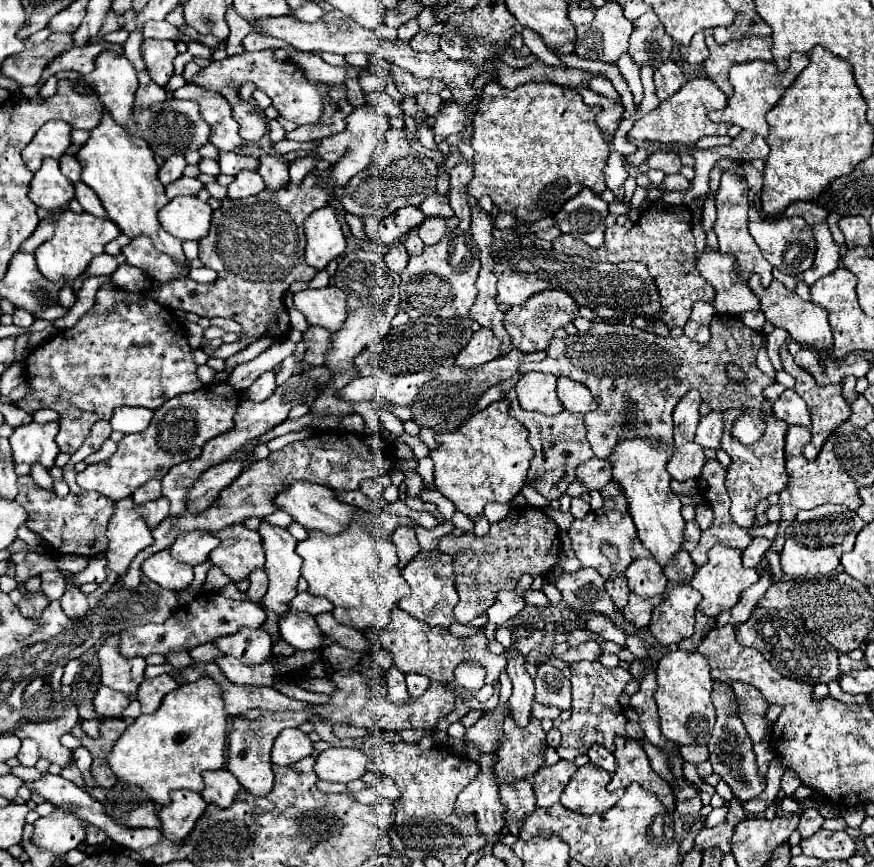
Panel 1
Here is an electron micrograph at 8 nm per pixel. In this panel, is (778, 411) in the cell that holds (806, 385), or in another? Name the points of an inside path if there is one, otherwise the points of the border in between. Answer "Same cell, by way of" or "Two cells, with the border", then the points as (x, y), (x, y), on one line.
Two cells, with the border (795, 388), (795, 391), (804, 399), (804, 402), (807, 402), (812, 421), (809, 428)

